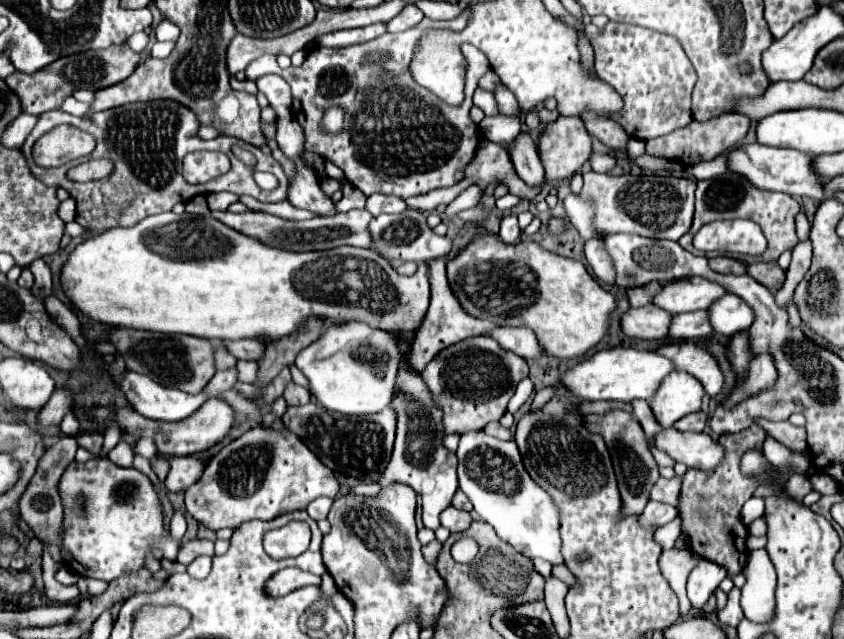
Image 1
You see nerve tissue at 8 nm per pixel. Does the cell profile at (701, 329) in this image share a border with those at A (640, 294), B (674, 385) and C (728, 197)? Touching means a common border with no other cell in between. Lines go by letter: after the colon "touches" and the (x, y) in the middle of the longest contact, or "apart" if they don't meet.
A: apart
B: apart
C: apart

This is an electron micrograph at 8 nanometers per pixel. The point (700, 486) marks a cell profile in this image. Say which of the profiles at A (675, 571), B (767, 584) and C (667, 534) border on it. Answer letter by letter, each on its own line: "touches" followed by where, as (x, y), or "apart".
A: touches (696, 553)
B: touches (744, 562)
C: touches (681, 522)

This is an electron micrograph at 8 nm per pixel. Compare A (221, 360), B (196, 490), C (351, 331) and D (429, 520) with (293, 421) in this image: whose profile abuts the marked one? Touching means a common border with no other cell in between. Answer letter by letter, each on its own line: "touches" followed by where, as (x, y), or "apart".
A: apart
B: touches (309, 449)
C: touches (344, 412)
D: touches (393, 441)

